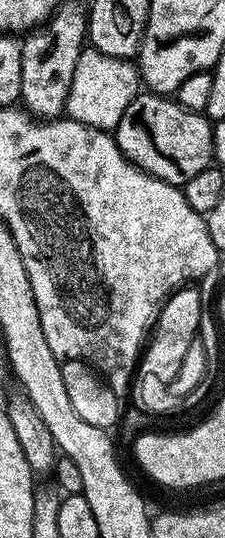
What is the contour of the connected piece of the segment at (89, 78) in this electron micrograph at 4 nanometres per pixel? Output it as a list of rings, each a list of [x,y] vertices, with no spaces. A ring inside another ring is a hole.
[[[85,52],[78,56],[78,65],[74,68],[74,81],[70,84],[66,107],[67,117],[90,128],[115,131],[118,120],[122,120],[126,108],[130,108],[130,104],[141,90],[142,79],[135,61]]]

